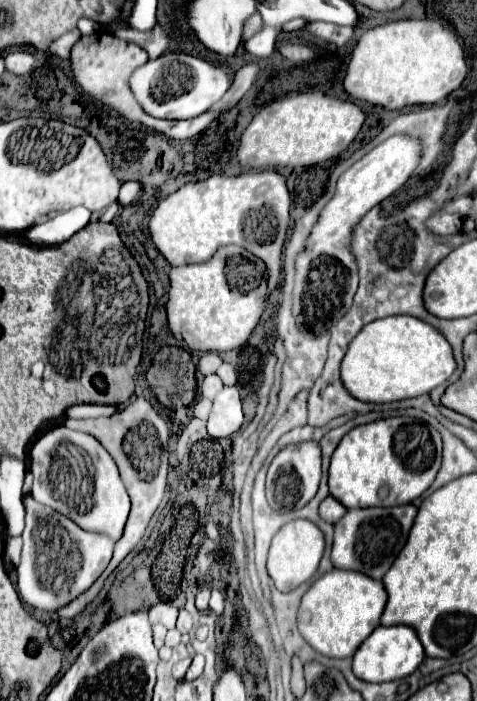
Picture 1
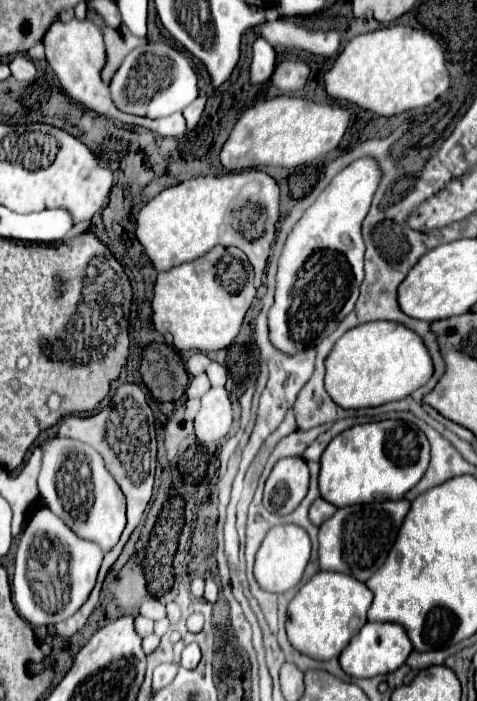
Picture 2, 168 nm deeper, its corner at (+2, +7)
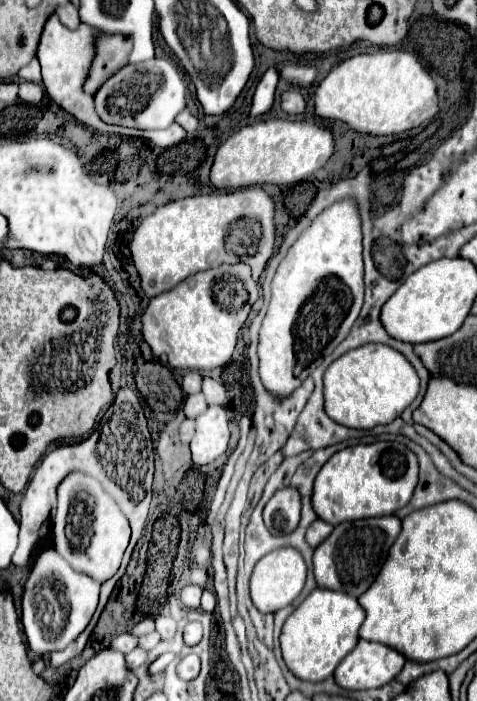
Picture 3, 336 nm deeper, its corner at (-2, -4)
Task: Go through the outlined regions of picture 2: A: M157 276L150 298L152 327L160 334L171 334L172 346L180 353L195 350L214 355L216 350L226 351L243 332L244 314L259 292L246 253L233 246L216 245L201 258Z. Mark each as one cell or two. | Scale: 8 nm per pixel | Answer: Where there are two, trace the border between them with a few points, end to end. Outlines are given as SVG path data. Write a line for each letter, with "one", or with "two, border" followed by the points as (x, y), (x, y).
A: one

